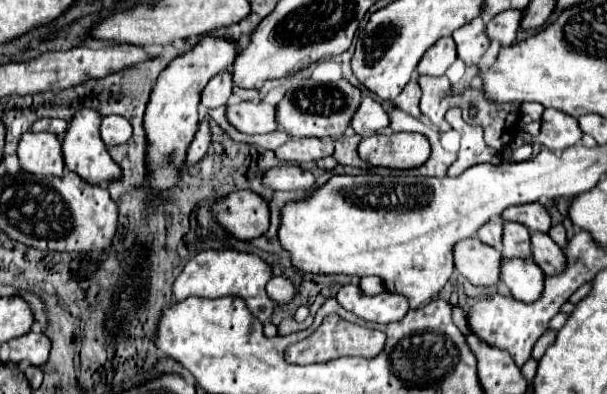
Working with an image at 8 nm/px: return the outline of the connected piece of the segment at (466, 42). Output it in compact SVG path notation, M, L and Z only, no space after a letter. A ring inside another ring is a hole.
M475 18L453 32L453 40L457 46L457 58L463 60L467 66L473 66L483 56L485 48L489 46L489 38L483 34L483 20Z

